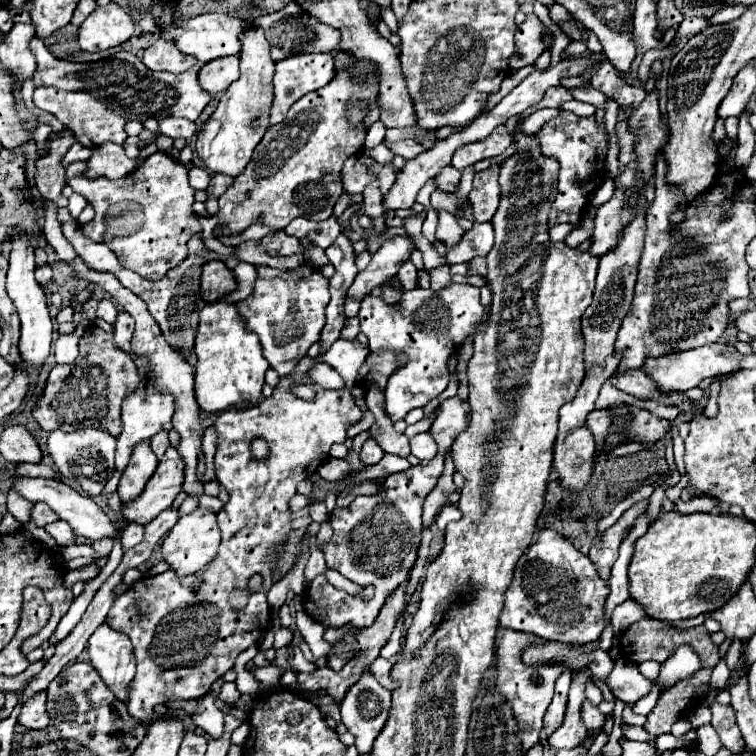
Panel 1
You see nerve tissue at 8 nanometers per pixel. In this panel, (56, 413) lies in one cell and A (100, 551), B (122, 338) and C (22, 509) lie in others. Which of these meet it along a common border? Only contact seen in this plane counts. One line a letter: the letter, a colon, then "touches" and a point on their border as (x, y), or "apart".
A: apart
B: touches (116, 346)
C: apart

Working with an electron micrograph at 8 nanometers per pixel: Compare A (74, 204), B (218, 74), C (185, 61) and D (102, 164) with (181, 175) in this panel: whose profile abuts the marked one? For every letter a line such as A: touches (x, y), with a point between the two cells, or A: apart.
A: touches (82, 196)
B: apart
C: apart
D: touches (114, 178)

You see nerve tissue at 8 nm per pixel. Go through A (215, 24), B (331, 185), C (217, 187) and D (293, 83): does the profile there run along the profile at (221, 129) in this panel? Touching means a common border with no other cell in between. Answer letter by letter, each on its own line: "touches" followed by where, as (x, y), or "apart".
A: touches (239, 37)
B: touches (252, 152)
C: touches (224, 173)
D: touches (273, 93)

